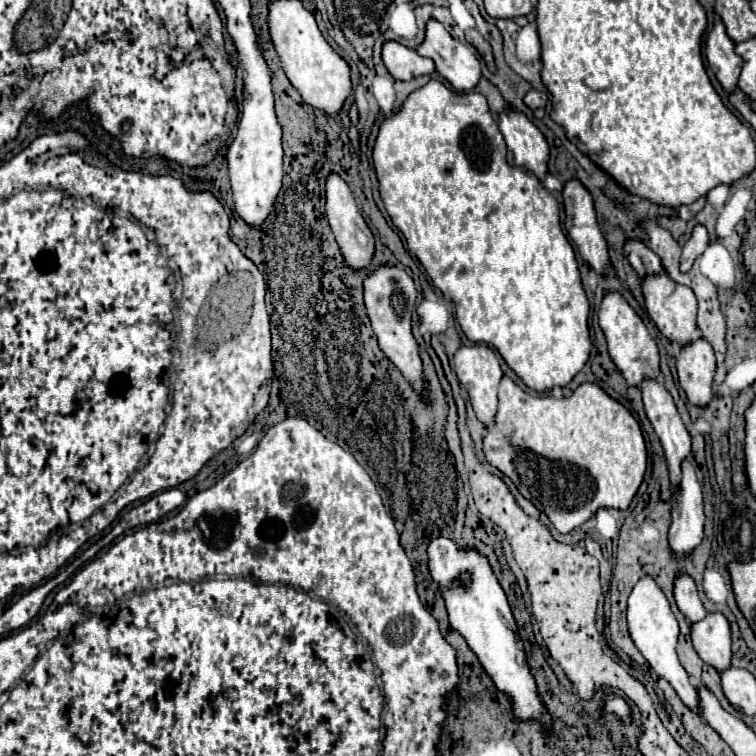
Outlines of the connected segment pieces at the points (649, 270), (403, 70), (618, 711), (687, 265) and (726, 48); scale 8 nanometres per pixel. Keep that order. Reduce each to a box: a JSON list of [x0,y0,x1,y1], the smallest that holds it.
[[626,241,664,277],[382,41,434,81],[604,695,632,723],[680,225,708,273],[706,19,742,95]]

